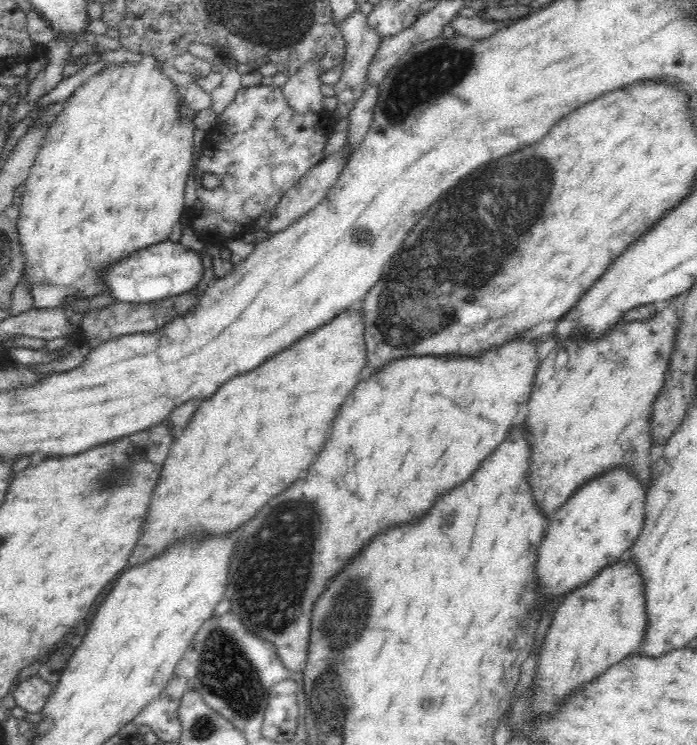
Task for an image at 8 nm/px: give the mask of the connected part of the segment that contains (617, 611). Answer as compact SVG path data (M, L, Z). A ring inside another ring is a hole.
M630 558L626 561L614 561L603 569L600 569L599 572L595 574L594 580L589 580L583 582L582 584L578 584L574 590L570 591L562 599L562 603L557 606L551 620L551 624L547 629L547 633L545 634L541 655L539 657L540 660L537 663L536 668L537 677L534 678L535 692L537 692L535 695L536 712L548 712L548 710L552 710L552 708L554 708L554 704L556 704L556 700L558 700L562 694L568 694L570 690L578 688L580 684L584 684L584 682L588 682L588 680L592 680L592 678L594 678L598 672L602 672L604 668L608 668L608 666L612 666L614 662L622 660L624 656L628 656L630 653L636 653L639 650L639 647L642 645L642 642L644 642L644 638L646 638L647 626L648 615L646 615L644 580L642 580L642 574L640 574L640 567L636 567L636 561L634 561L634 559Z

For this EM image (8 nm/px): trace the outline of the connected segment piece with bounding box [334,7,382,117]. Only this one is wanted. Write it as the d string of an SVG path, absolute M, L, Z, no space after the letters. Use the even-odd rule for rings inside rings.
M356 7L348 16L345 16L338 24L340 34L345 42L345 59L343 60L343 71L337 84L335 84L335 97L337 98L336 112L343 117L350 114L350 109L360 98L364 90L364 79L372 55L377 51L382 38L378 32L374 31L368 23L367 14L362 13L359 7Z

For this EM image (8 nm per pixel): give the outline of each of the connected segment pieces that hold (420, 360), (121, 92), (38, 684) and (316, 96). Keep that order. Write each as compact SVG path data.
M516 335L505 343L486 348L486 354L408 356L392 360L368 378L362 378L332 421L330 438L320 456L240 532L224 597L232 602L230 611L242 619L248 630L276 646L287 670L303 673L310 606L330 576L352 556L350 552L356 552L370 536L392 524L422 518L438 494L466 480L504 440L520 405L528 402L532 394L540 364L538 344L535 339L528 340L528 336Z
M142 54L139 63L133 64L128 61L121 64L107 64L103 69L92 74L86 79L62 105L62 110L56 116L56 120L46 132L44 144L38 152L28 174L23 193L22 205L18 220L18 234L24 255L24 268L30 279L30 289L32 289L32 299L34 307L52 308L60 307L65 298L70 293L76 293L80 297L92 297L98 293L105 293L105 286L99 279L99 272L112 261L123 259L132 252L142 248L148 248L152 244L158 244L168 240L168 235L172 232L172 226L180 222L181 215L186 211L184 202L184 192L187 182L188 172L192 168L194 150L194 126L193 120L184 117L180 113L180 102L183 100L183 92L180 86L172 83L172 80L164 75L160 67L156 67L160 61L152 55Z
M37 675L12 690L16 705L28 713L38 714L44 711L48 700L51 698L54 686L46 683Z
M310 60L294 76L288 77L287 82L281 86L282 94L294 112L306 114L306 112L320 113L325 110L318 79L322 75L319 73L320 70L325 71L323 64L315 64Z

